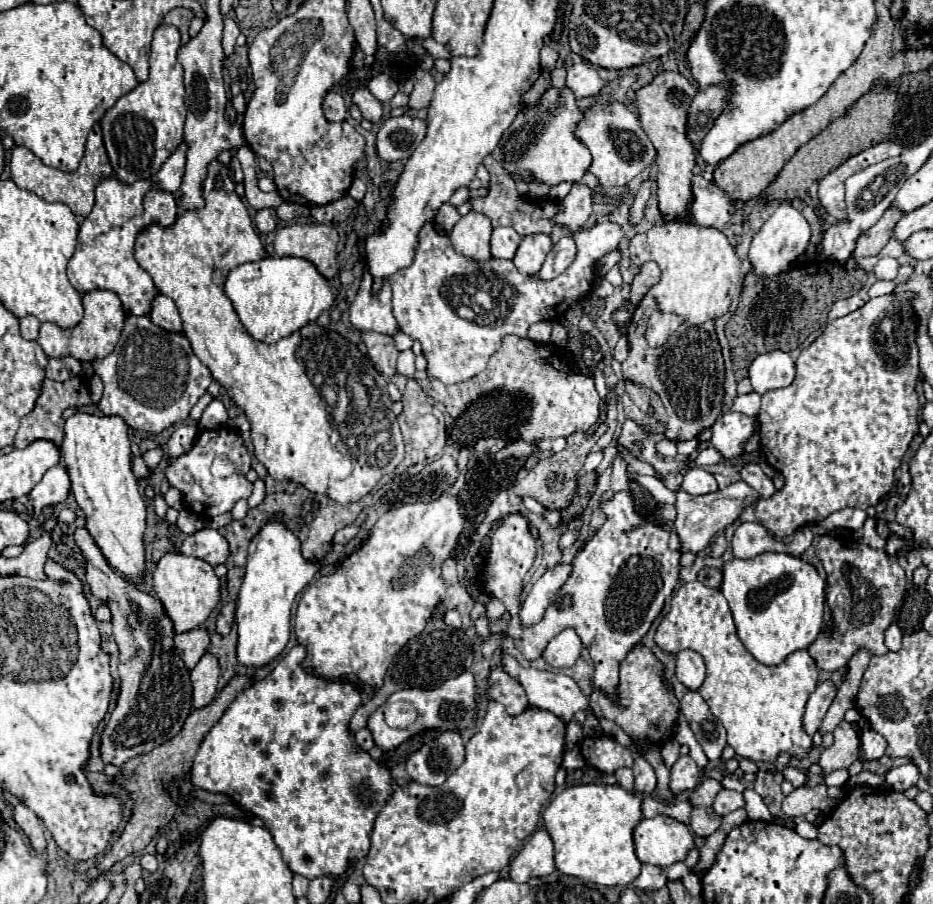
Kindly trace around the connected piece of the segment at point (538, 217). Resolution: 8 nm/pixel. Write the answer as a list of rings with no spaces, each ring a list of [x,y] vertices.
[[[486,156],[482,160],[482,164],[486,166],[486,170],[490,172],[490,190],[488,190],[488,196],[490,200],[468,200],[472,210],[474,212],[480,212],[484,216],[488,216],[492,220],[492,226],[512,226],[520,236],[528,236],[528,234],[534,234],[534,232],[546,232],[550,234],[554,228],[556,228],[556,222],[554,222],[554,214],[558,214],[560,210],[560,204],[554,202],[554,200],[544,200],[544,208],[538,208],[536,202],[530,202],[530,200],[518,200],[518,190],[516,190],[516,184],[514,184],[514,178],[492,158],[492,156]]]

